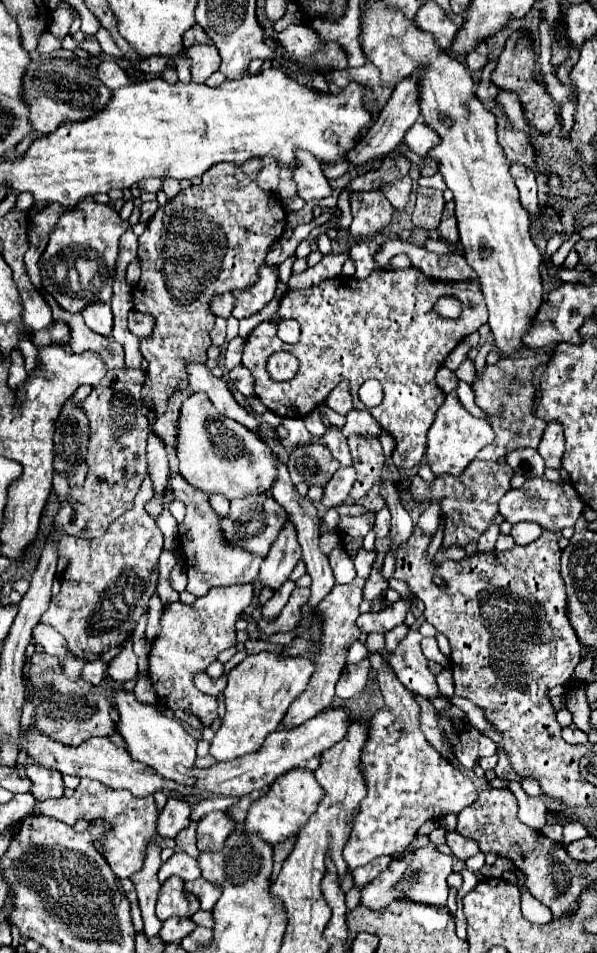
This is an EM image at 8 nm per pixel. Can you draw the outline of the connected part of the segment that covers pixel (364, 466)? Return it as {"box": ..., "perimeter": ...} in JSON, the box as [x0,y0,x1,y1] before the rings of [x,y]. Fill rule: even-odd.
{"box":[349,436,385,498],"perimeter":[[[349,436],[349,450],[353,456],[353,466],[357,478],[351,488],[351,498],[363,498],[373,484],[381,480],[381,468],[385,464],[383,448],[379,438],[365,438],[365,436]]]}

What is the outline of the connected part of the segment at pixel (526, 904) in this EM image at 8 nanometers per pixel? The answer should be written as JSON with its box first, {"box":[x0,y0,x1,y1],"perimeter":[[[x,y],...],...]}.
{"box":[518,885,553,924],"perimeter":[[[525,885],[518,888],[521,892],[521,911],[523,916],[537,924],[546,924],[551,921],[553,916],[549,908],[533,898]]]}

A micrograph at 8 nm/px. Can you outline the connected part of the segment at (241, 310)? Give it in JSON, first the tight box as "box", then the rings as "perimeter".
{"box":[231,264,279,320],"perimeter":[[[263,264],[263,266],[261,266],[261,272],[259,272],[259,280],[257,280],[251,288],[233,294],[233,296],[235,296],[235,304],[233,304],[233,312],[231,312],[231,314],[233,314],[237,320],[257,314],[257,312],[259,312],[265,304],[269,304],[271,298],[275,296],[277,282],[279,282],[277,266],[267,266],[267,264]]]}

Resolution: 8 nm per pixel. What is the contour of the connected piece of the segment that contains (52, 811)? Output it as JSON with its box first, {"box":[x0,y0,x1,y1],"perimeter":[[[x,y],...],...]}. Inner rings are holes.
{"box":[33,778,176,878],"perimeter":[[[83,778],[79,782],[79,786],[75,788],[75,794],[71,798],[55,798],[55,800],[37,802],[33,808],[33,814],[57,818],[65,824],[75,824],[79,818],[87,820],[89,824],[95,824],[97,820],[105,820],[105,824],[111,824],[109,832],[103,836],[103,840],[101,840],[101,844],[97,844],[97,848],[101,848],[101,854],[105,854],[105,860],[109,862],[109,866],[113,868],[117,878],[129,878],[131,874],[141,870],[143,858],[145,858],[145,848],[151,840],[155,840],[163,848],[174,849],[176,846],[173,840],[161,838],[155,830],[159,814],[157,814],[153,796],[133,798],[133,796],[129,796],[127,790],[113,790],[105,784],[101,784],[97,780],[89,780],[89,778]]]}

